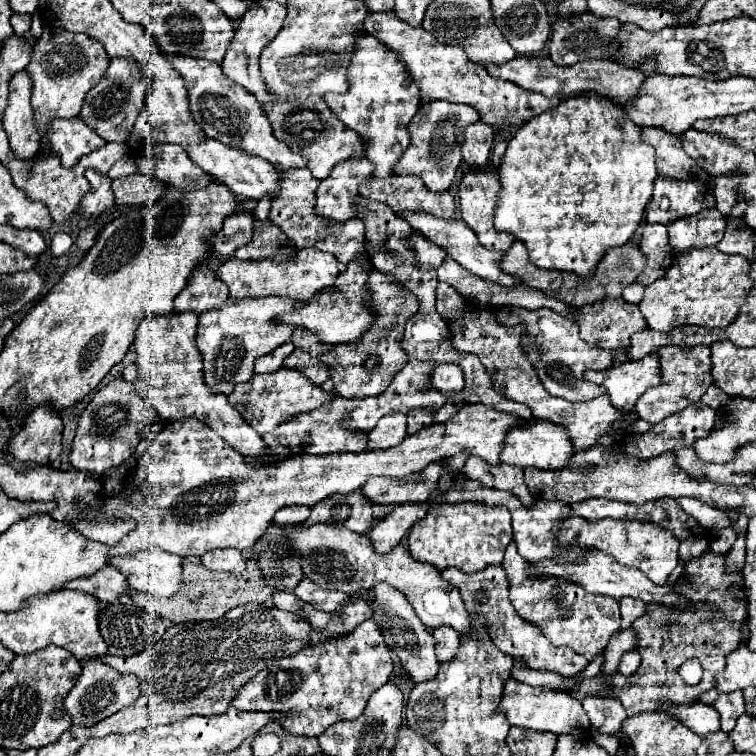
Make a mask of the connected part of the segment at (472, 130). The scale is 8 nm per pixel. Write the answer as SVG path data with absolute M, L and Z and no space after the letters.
M474 123L466 127L466 139L462 143L462 159L474 169L486 169L492 149L494 131L486 123Z

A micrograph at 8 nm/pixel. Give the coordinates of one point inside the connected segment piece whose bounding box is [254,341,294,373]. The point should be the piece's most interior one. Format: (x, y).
(271, 362)

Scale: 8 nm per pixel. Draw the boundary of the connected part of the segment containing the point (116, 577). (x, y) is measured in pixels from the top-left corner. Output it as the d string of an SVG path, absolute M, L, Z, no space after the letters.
M106 565L104 569L94 573L94 577L90 575L90 577L70 581L66 585L66 589L76 589L76 591L94 595L104 605L108 605L108 603L116 605L120 601L120 597L130 591L130 585L126 585L126 577L122 577L122 573L118 573L118 569L114 569L112 565Z

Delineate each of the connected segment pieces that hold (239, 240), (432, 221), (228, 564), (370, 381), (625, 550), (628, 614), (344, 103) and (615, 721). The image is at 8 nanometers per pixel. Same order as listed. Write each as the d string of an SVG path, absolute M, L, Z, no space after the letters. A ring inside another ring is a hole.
M238 213L224 221L222 231L214 237L214 253L232 255L238 247L250 243L254 235L254 217L250 213Z
M404 213L404 219L416 231L420 231L422 235L426 235L430 241L434 241L436 245L444 247L452 259L456 259L460 265L464 265L466 269L470 269L474 275L478 275L482 279L488 279L488 281L494 281L494 283L504 285L504 287L516 287L516 285L522 283L522 281L518 281L518 277L508 277L508 273L502 273L498 261L502 261L502 257L506 253L494 253L494 251L486 249L478 241L476 233L464 221L444 221L444 219L436 219L432 215L428 215L428 213Z
M218 549L210 551L200 557L202 565L212 571L228 571L228 573L242 573L246 569L246 557L242 551L236 549Z
M372 273L368 279L372 291L368 305L378 311L372 327L354 343L334 345L330 353L324 353L320 359L330 367L330 377L334 381L334 391L346 399L362 399L368 395L378 395L390 385L394 373L406 365L406 353L402 353L400 339L404 333L404 323L418 311L418 299L394 283L390 283L382 273Z
M572 513L562 523L562 533L558 533L562 545L584 545L594 547L604 553L610 553L620 565L626 567L638 567L652 583L666 583L674 567L678 565L678 541L676 537L654 525L654 523L640 523L640 521L614 521L614 519L602 519L602 521L586 521L580 515Z
M624 597L619 601L621 612L620 629L627 629L632 626L632 623L645 615L647 605L639 599Z
M358 33L354 53L350 53L348 93L326 93L322 97L332 113L366 141L366 157L374 163L374 179L392 175L392 167L400 161L410 145L408 123L418 107L418 87L406 77L404 63L390 53L380 41L368 33Z
M586 697L584 709L590 717L590 723L598 727L602 733L616 733L620 731L622 721L626 719L626 711L622 709L622 703L616 697Z

